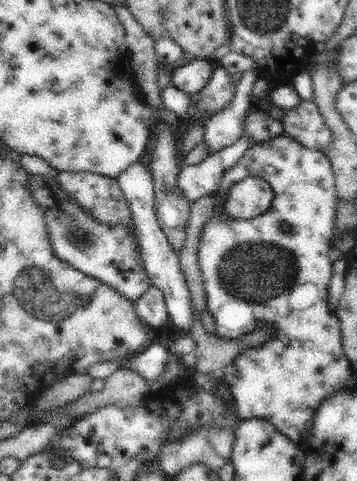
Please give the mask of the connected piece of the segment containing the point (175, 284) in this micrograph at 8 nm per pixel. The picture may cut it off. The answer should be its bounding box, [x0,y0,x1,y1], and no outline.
[116,161,192,334]

